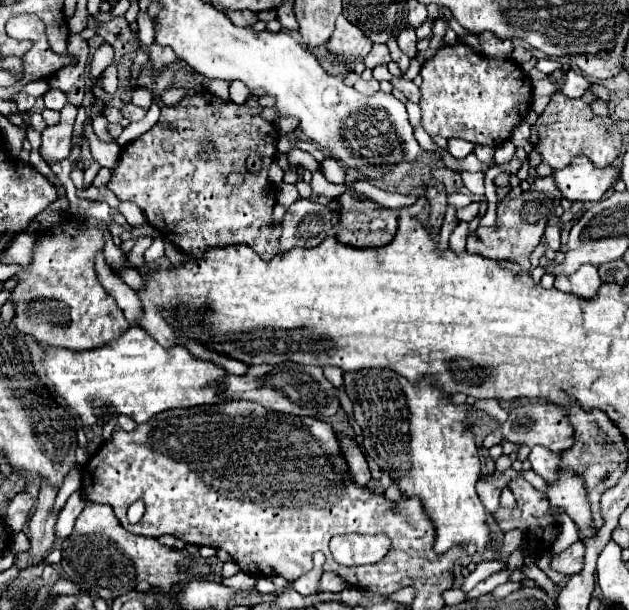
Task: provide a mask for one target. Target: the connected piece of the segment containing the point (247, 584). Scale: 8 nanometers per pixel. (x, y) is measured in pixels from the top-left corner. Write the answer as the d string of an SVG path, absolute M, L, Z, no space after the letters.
M240 571L234 576L231 577L223 577L222 583L225 586L233 587L236 590L240 590L243 592L247 592L253 588L255 588L257 584L258 578L256 576L253 576L251 574L247 574L243 571Z

